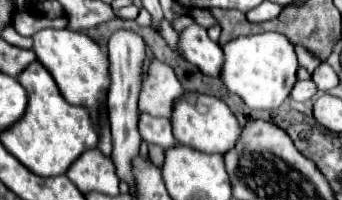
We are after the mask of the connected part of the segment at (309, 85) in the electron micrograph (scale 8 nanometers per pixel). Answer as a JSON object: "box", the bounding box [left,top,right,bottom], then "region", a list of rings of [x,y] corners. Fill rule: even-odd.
{"box":[290,79,318,101],"region":[[[310,79],[310,81],[298,81],[298,83],[294,85],[294,89],[292,89],[290,99],[294,99],[294,101],[308,101],[308,99],[312,99],[316,93],[318,93],[318,87],[316,87],[316,83],[314,83],[312,79]]]}

